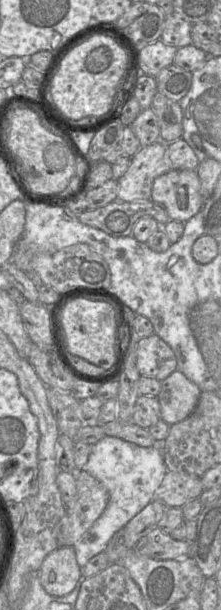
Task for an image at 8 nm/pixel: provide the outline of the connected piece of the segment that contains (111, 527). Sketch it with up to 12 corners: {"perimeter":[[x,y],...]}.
{"perimeter":[[107,435],[83,470],[108,503],[72,546],[80,568],[154,499],[161,444]]}

